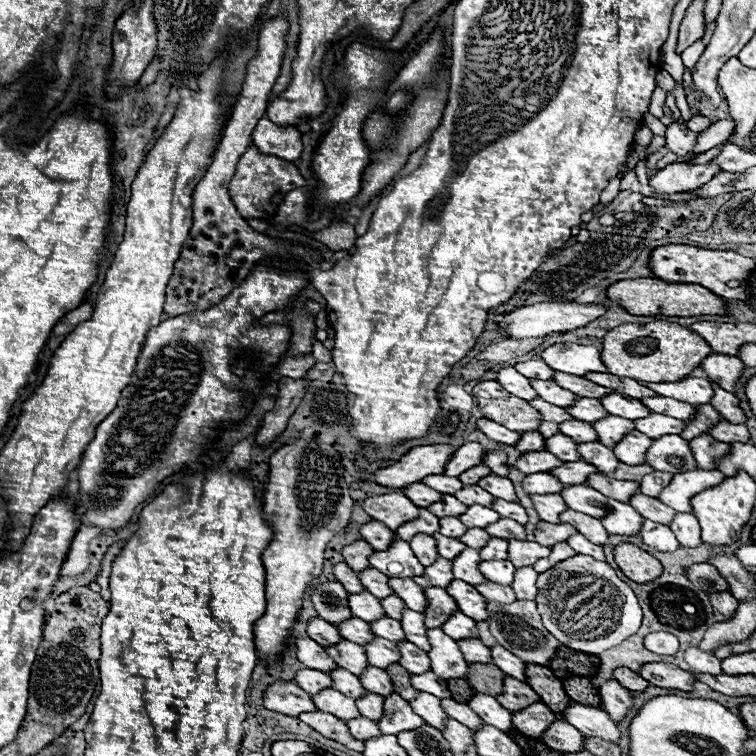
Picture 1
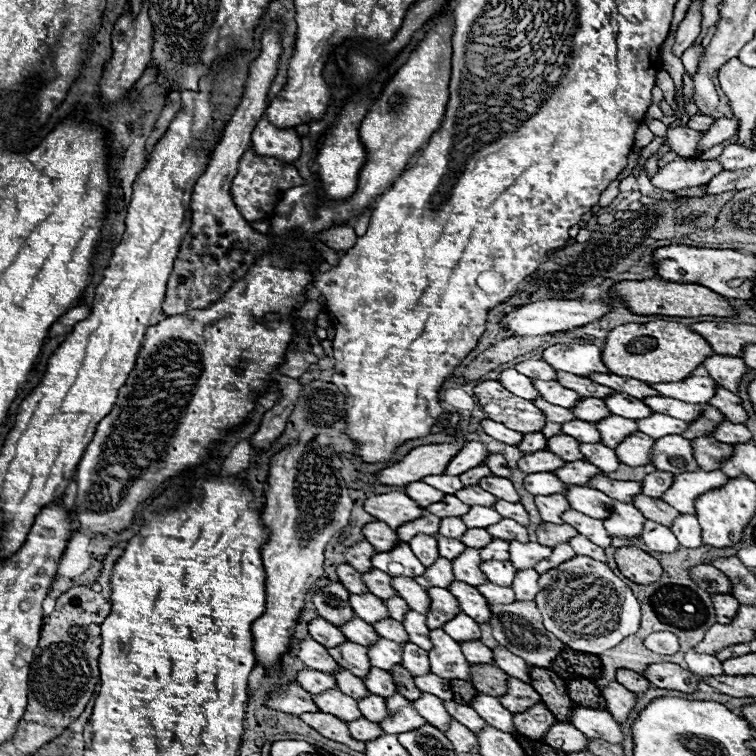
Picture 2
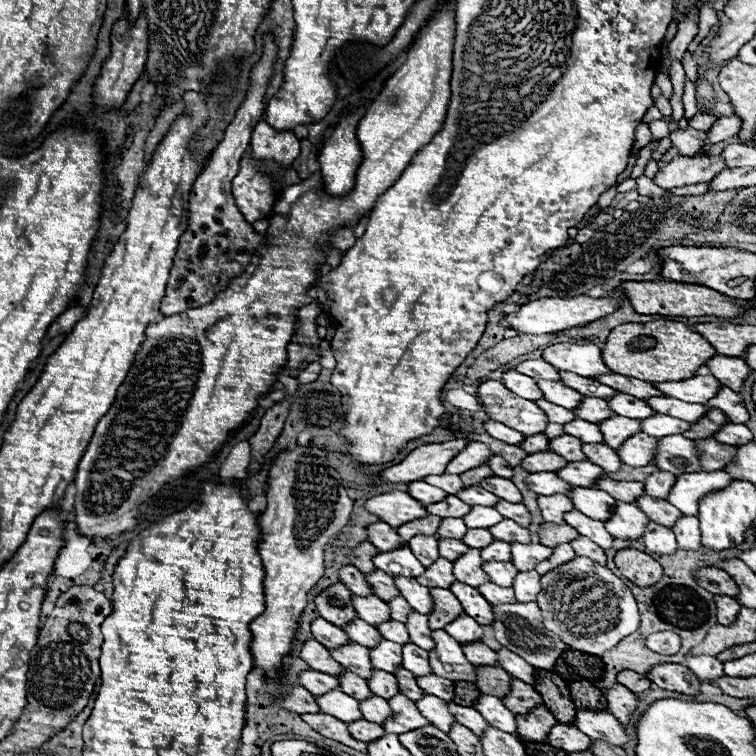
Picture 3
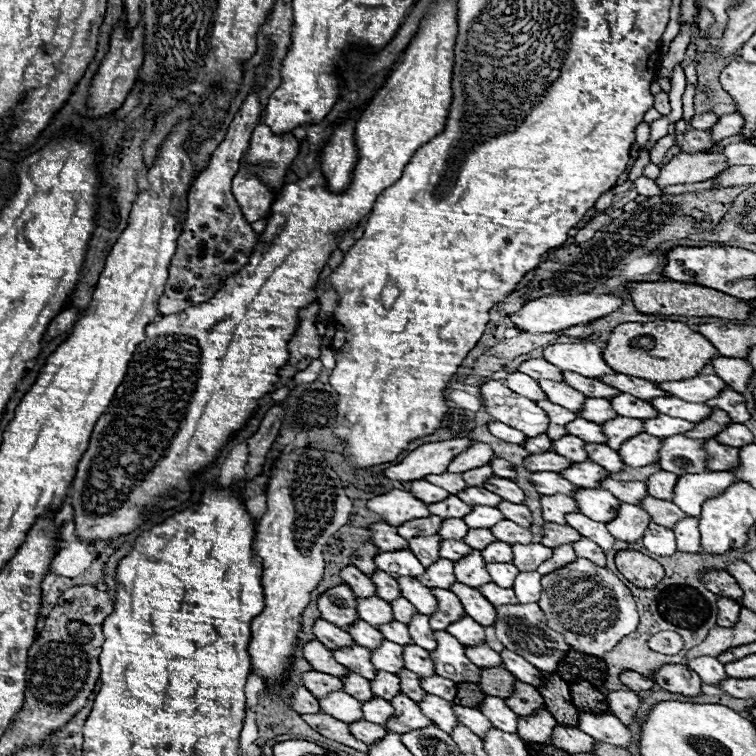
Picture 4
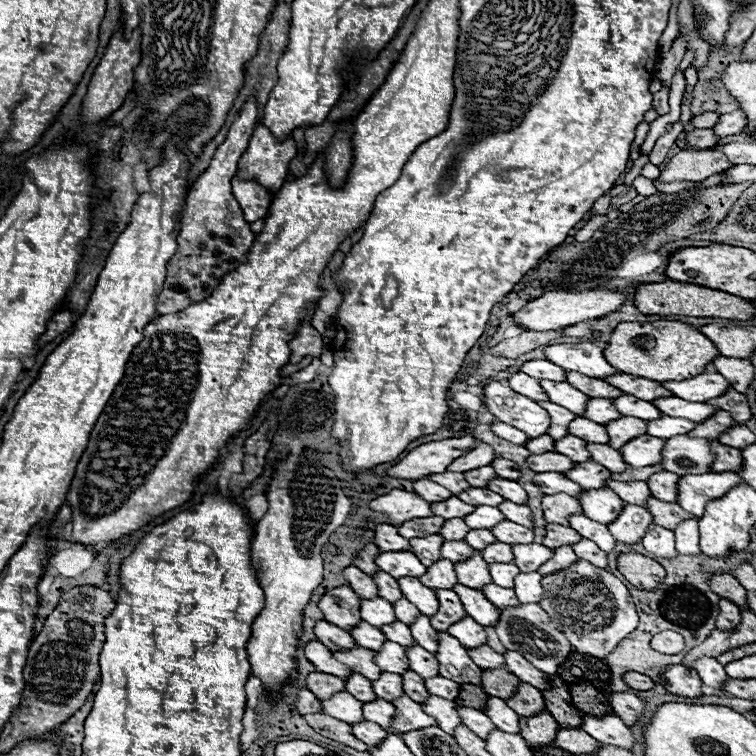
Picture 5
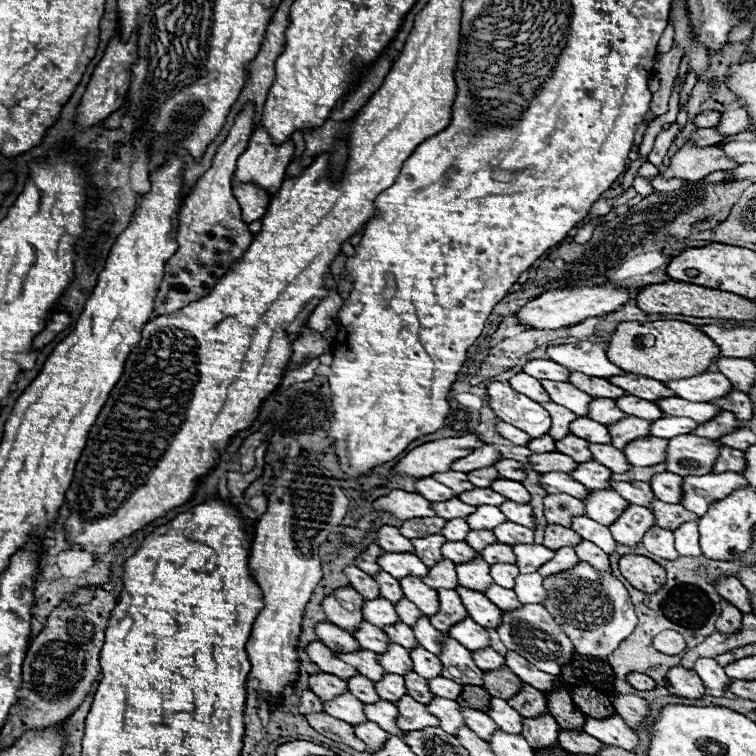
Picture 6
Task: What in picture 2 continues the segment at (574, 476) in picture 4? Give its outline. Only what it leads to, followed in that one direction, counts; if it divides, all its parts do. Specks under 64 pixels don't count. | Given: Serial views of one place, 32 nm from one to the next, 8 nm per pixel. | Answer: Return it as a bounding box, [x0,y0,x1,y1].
[554,460,600,486]

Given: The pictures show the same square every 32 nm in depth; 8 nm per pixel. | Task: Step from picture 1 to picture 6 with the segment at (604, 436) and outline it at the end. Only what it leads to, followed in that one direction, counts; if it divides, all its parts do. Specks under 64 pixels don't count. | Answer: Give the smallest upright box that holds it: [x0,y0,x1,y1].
[608,418,650,450]

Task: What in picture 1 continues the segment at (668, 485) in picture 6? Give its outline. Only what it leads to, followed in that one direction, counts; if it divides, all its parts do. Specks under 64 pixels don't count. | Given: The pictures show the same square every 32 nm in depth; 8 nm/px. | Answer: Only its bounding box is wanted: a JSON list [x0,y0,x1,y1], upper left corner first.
[640,472,672,498]

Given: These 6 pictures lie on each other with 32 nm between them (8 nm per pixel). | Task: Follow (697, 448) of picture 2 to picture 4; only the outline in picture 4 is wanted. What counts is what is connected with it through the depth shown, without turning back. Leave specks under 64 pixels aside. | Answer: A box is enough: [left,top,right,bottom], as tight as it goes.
[704,438,738,470]

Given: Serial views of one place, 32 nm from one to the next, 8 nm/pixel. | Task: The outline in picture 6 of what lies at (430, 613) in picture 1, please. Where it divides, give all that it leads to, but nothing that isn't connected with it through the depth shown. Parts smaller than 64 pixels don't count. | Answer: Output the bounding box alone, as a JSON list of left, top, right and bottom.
[430,590,468,632]

